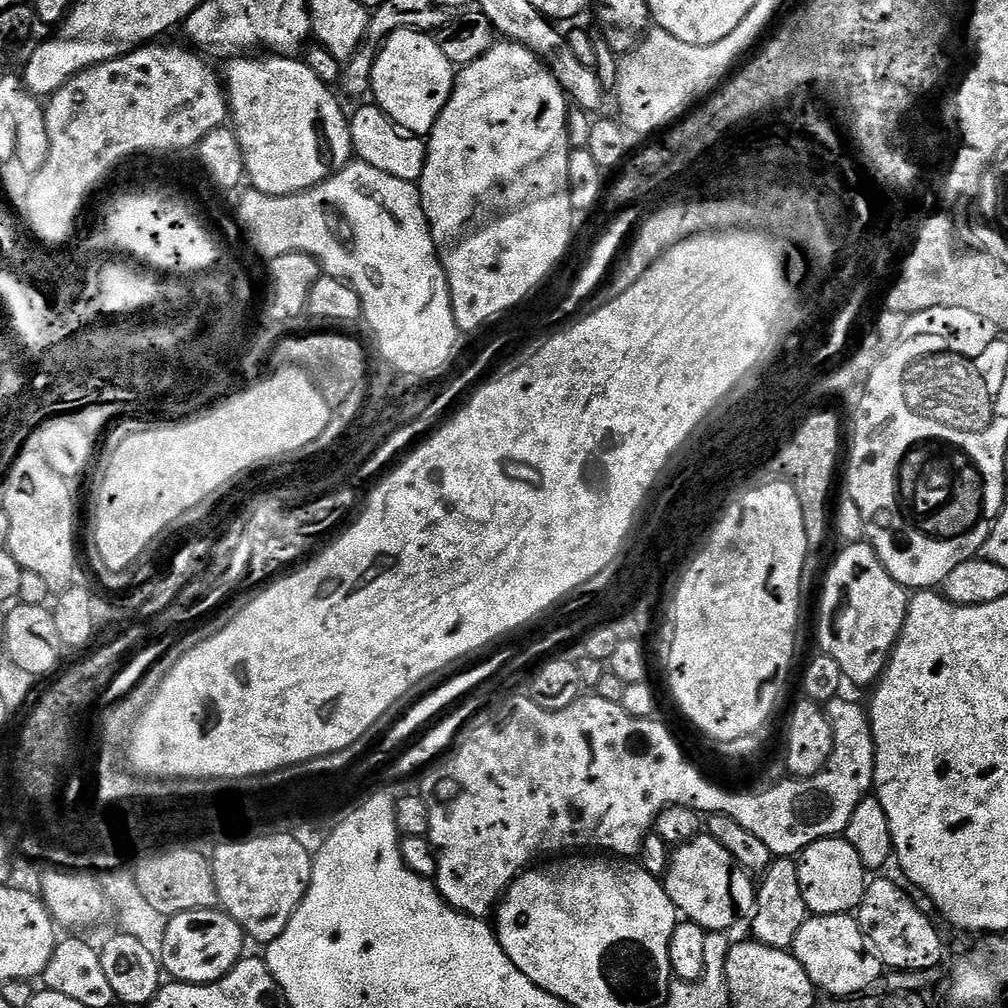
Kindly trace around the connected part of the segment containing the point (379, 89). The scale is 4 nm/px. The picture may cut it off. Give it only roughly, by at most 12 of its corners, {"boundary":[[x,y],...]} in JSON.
{"boundary":[[390,34],[370,96],[427,137],[455,84],[435,35]]}

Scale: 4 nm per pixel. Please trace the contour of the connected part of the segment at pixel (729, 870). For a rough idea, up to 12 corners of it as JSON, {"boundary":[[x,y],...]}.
{"boundary":[[713,836],[679,845],[662,883],[705,932],[747,921],[757,885]]}

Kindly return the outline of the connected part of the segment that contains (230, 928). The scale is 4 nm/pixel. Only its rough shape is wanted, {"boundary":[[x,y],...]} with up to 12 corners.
{"boundary":[[199,908],[169,919],[158,955],[181,984],[212,984],[246,952],[240,924]]}

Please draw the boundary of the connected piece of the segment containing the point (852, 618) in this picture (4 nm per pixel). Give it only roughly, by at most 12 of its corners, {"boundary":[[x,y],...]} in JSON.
{"boundary":[[871,544],[824,576],[819,651],[849,685],[875,685],[910,592]]}

